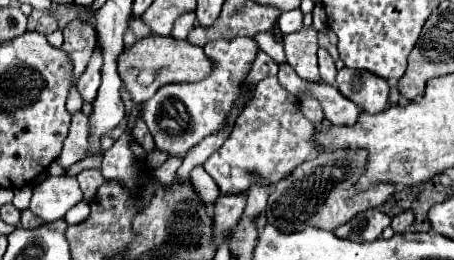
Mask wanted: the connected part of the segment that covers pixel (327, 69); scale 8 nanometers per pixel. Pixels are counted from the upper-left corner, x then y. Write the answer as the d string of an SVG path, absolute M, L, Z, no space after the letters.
M321 49L317 51L319 55L319 71L321 71L321 77L327 85L333 85L335 83L335 75L337 75L337 69L335 69L335 63L331 59L331 55L327 53L327 49Z

